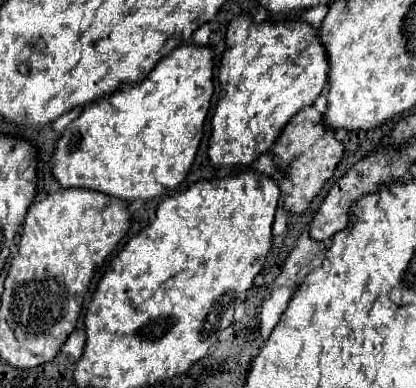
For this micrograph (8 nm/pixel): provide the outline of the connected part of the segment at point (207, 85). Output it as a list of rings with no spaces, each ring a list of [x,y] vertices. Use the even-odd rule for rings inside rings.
[[[185,44],[175,48],[171,56],[159,60],[151,76],[139,88],[123,88],[115,96],[103,98],[99,104],[89,104],[79,118],[75,118],[59,138],[53,154],[51,172],[61,188],[87,188],[123,202],[149,202],[161,194],[171,194],[189,174],[195,152],[203,138],[203,122],[209,112],[213,96],[213,52],[211,48],[197,48]]]

